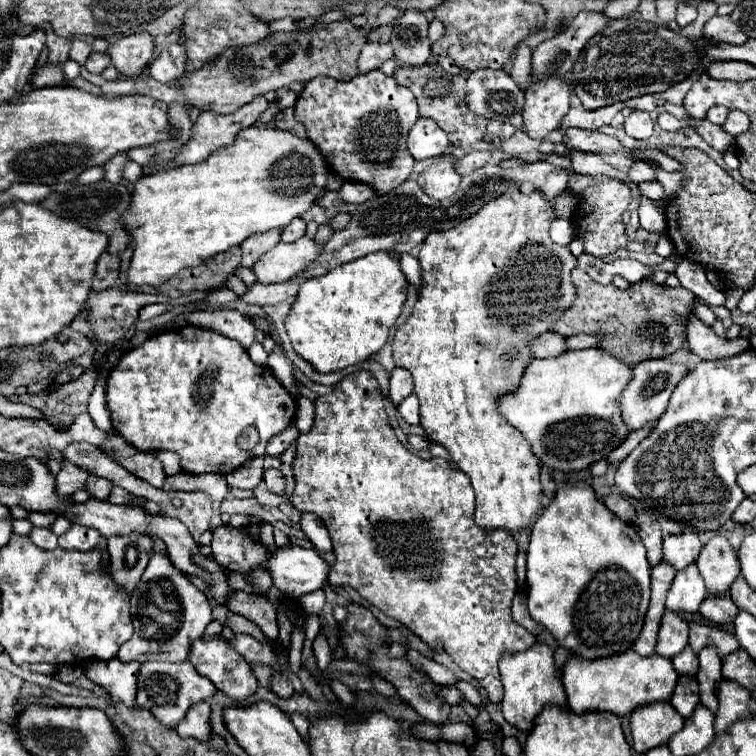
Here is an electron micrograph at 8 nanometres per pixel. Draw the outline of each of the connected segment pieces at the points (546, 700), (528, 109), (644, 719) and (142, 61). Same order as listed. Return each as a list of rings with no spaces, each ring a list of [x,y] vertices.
[[[536,642],[524,652],[512,652],[512,654],[504,652],[500,656],[500,678],[504,684],[502,714],[518,730],[530,732],[532,722],[538,716],[538,712],[544,708],[544,704],[566,706],[564,686],[554,666],[554,652],[544,642]]]
[[[542,78],[526,88],[524,132],[534,140],[544,140],[556,130],[568,112],[570,86],[560,78]]]
[[[656,702],[652,706],[638,706],[630,714],[632,746],[636,752],[646,752],[666,744],[672,734],[684,726],[684,718],[670,702]]]
[[[138,32],[126,38],[120,38],[108,48],[112,64],[124,76],[136,78],[146,72],[154,52],[154,40],[148,32]]]

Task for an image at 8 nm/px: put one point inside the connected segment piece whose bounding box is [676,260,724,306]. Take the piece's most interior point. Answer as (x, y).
(691, 276)

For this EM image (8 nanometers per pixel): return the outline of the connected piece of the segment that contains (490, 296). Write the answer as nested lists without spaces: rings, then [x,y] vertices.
[[[512,188],[504,196],[488,202],[484,208],[480,208],[472,218],[460,222],[458,226],[442,232],[432,232],[422,244],[422,250],[418,254],[418,262],[422,268],[422,286],[418,292],[418,302],[414,306],[414,312],[406,320],[404,326],[398,328],[392,348],[394,348],[394,364],[400,368],[406,368],[412,372],[414,378],[414,394],[420,400],[420,426],[426,430],[428,438],[432,442],[440,442],[444,448],[448,448],[452,460],[458,464],[458,468],[470,476],[474,492],[476,492],[476,524],[482,528],[508,528],[508,532],[516,532],[520,528],[526,528],[532,518],[538,516],[538,512],[544,508],[540,502],[540,462],[532,452],[530,442],[514,428],[510,426],[498,412],[498,398],[504,394],[516,392],[520,386],[520,378],[526,370],[526,366],[536,358],[530,350],[530,342],[538,338],[540,334],[552,330],[556,320],[574,304],[576,300],[576,286],[572,282],[572,270],[576,268],[576,256],[568,250],[568,246],[558,246],[550,240],[548,230],[554,220],[554,210],[544,198],[542,192],[522,194],[518,188]]]

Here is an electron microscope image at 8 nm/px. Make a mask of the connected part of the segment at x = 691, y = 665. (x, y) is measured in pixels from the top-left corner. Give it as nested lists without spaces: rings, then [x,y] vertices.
[[[690,646],[684,648],[684,652],[676,654],[676,658],[672,658],[674,668],[678,670],[678,674],[688,674],[688,676],[696,676],[698,670],[698,656],[694,654],[694,650]]]

